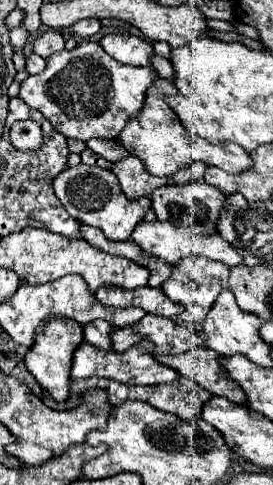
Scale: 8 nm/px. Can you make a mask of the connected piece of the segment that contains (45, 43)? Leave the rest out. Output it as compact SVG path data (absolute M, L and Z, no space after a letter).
M47 30L45 34L41 34L35 42L33 42L33 52L43 56L43 58L49 58L51 54L63 50L65 46L65 40L61 36L61 32L57 30Z

